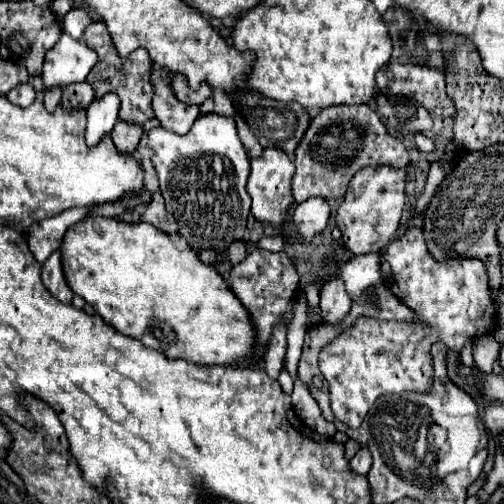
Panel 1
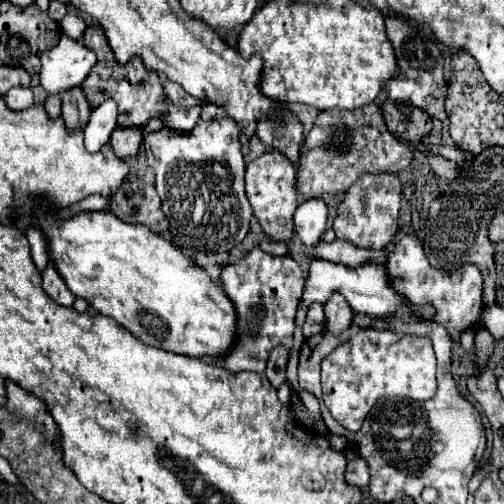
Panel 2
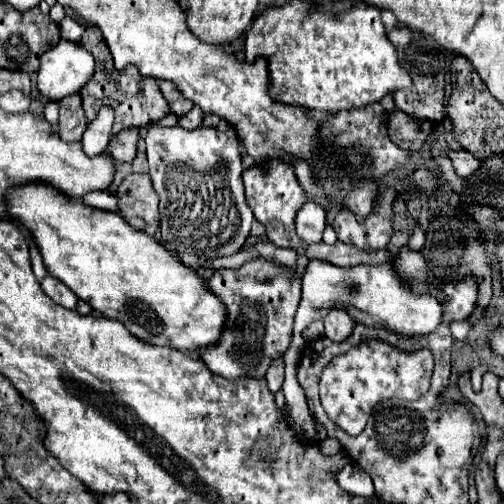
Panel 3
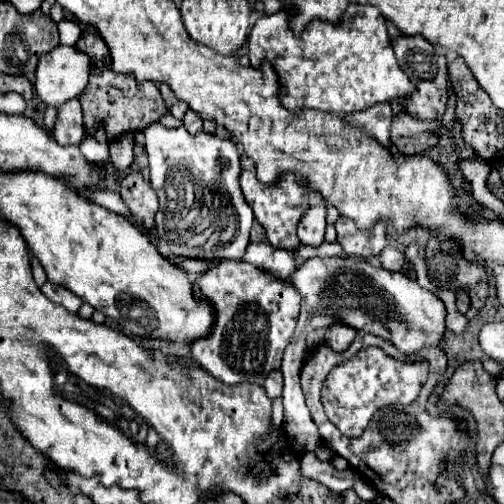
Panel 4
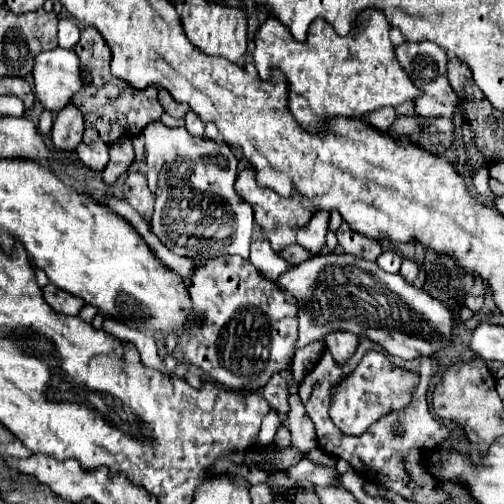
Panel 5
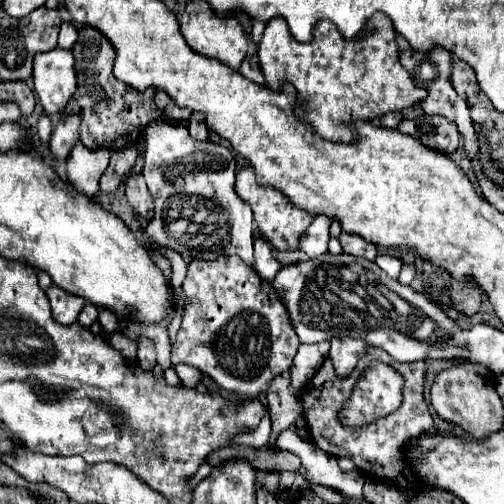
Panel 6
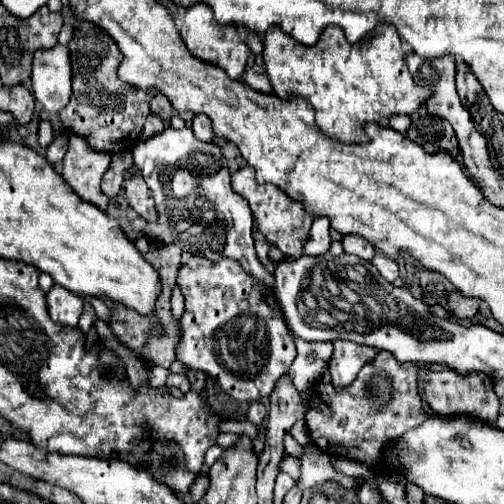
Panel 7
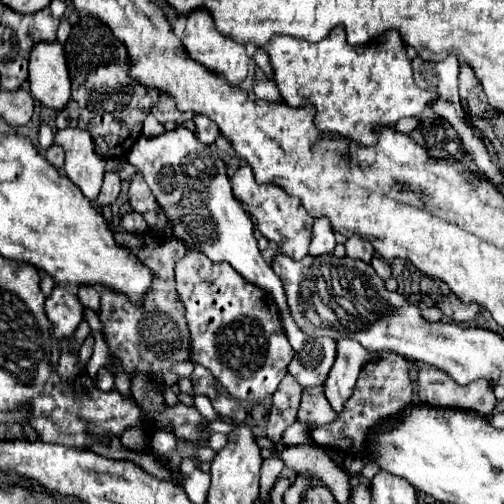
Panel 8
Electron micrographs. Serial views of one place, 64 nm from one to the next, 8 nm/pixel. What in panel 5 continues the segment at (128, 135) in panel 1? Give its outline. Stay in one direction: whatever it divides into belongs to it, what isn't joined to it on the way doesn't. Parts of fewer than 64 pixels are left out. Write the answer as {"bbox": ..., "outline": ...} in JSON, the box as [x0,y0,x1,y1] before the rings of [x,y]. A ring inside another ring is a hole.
{"bbox":[102,140,134,184],"outline":[[[120,140],[120,144],[112,144],[110,146],[110,162],[102,174],[102,180],[106,184],[114,184],[122,174],[128,172],[132,162],[134,162],[132,140]]]}

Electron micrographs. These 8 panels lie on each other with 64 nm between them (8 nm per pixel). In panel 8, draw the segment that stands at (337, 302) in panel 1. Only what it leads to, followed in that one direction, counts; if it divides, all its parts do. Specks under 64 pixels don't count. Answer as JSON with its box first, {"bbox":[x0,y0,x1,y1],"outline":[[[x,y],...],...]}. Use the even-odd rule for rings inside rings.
{"bbox":[324,338,374,414],"outline":[[[350,338],[338,340],[338,356],[328,374],[328,380],[324,382],[324,394],[336,414],[344,410],[344,404],[352,396],[352,388],[362,366],[372,358],[374,354],[364,352],[364,348],[356,340]]]}

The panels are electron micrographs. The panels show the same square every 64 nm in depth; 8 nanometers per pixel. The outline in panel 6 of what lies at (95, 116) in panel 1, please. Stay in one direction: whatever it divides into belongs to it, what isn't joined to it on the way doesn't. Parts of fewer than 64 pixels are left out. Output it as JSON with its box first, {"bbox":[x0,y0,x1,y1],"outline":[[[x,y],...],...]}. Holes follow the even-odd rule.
{"bbox":[66,144,110,198],"outline":[[[78,144],[80,148],[72,148],[66,158],[66,178],[68,182],[88,198],[100,198],[100,176],[108,166],[110,152],[104,148],[90,150]]]}

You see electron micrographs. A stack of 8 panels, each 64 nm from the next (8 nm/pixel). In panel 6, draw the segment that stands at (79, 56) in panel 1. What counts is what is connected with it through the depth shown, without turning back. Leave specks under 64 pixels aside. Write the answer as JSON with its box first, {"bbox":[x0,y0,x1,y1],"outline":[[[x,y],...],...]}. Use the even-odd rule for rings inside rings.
{"bbox":[34,48,76,114],"outline":[[[54,48],[34,56],[34,92],[46,114],[62,112],[74,90],[76,72],[70,50]]]}

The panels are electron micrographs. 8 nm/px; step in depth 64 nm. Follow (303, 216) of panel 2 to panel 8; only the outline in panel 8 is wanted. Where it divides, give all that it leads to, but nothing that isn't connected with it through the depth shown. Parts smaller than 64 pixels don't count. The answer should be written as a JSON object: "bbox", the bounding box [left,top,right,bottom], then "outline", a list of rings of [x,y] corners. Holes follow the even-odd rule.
{"bbox":[308,218,336,256],"outline":[[[320,218],[314,222],[312,228],[312,242],[310,242],[310,250],[308,254],[312,256],[322,256],[322,254],[332,254],[336,246],[336,238],[334,238],[334,230],[328,218]]]}

